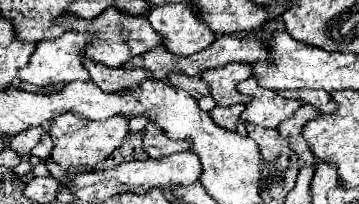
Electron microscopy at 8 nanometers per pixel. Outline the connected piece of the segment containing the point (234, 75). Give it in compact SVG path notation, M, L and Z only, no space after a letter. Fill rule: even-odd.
M230 62L220 68L210 68L202 74L202 78L210 84L210 94L218 102L218 106L232 106L232 104L248 104L250 96L244 96L236 90L240 80L252 76L252 66L242 62Z

